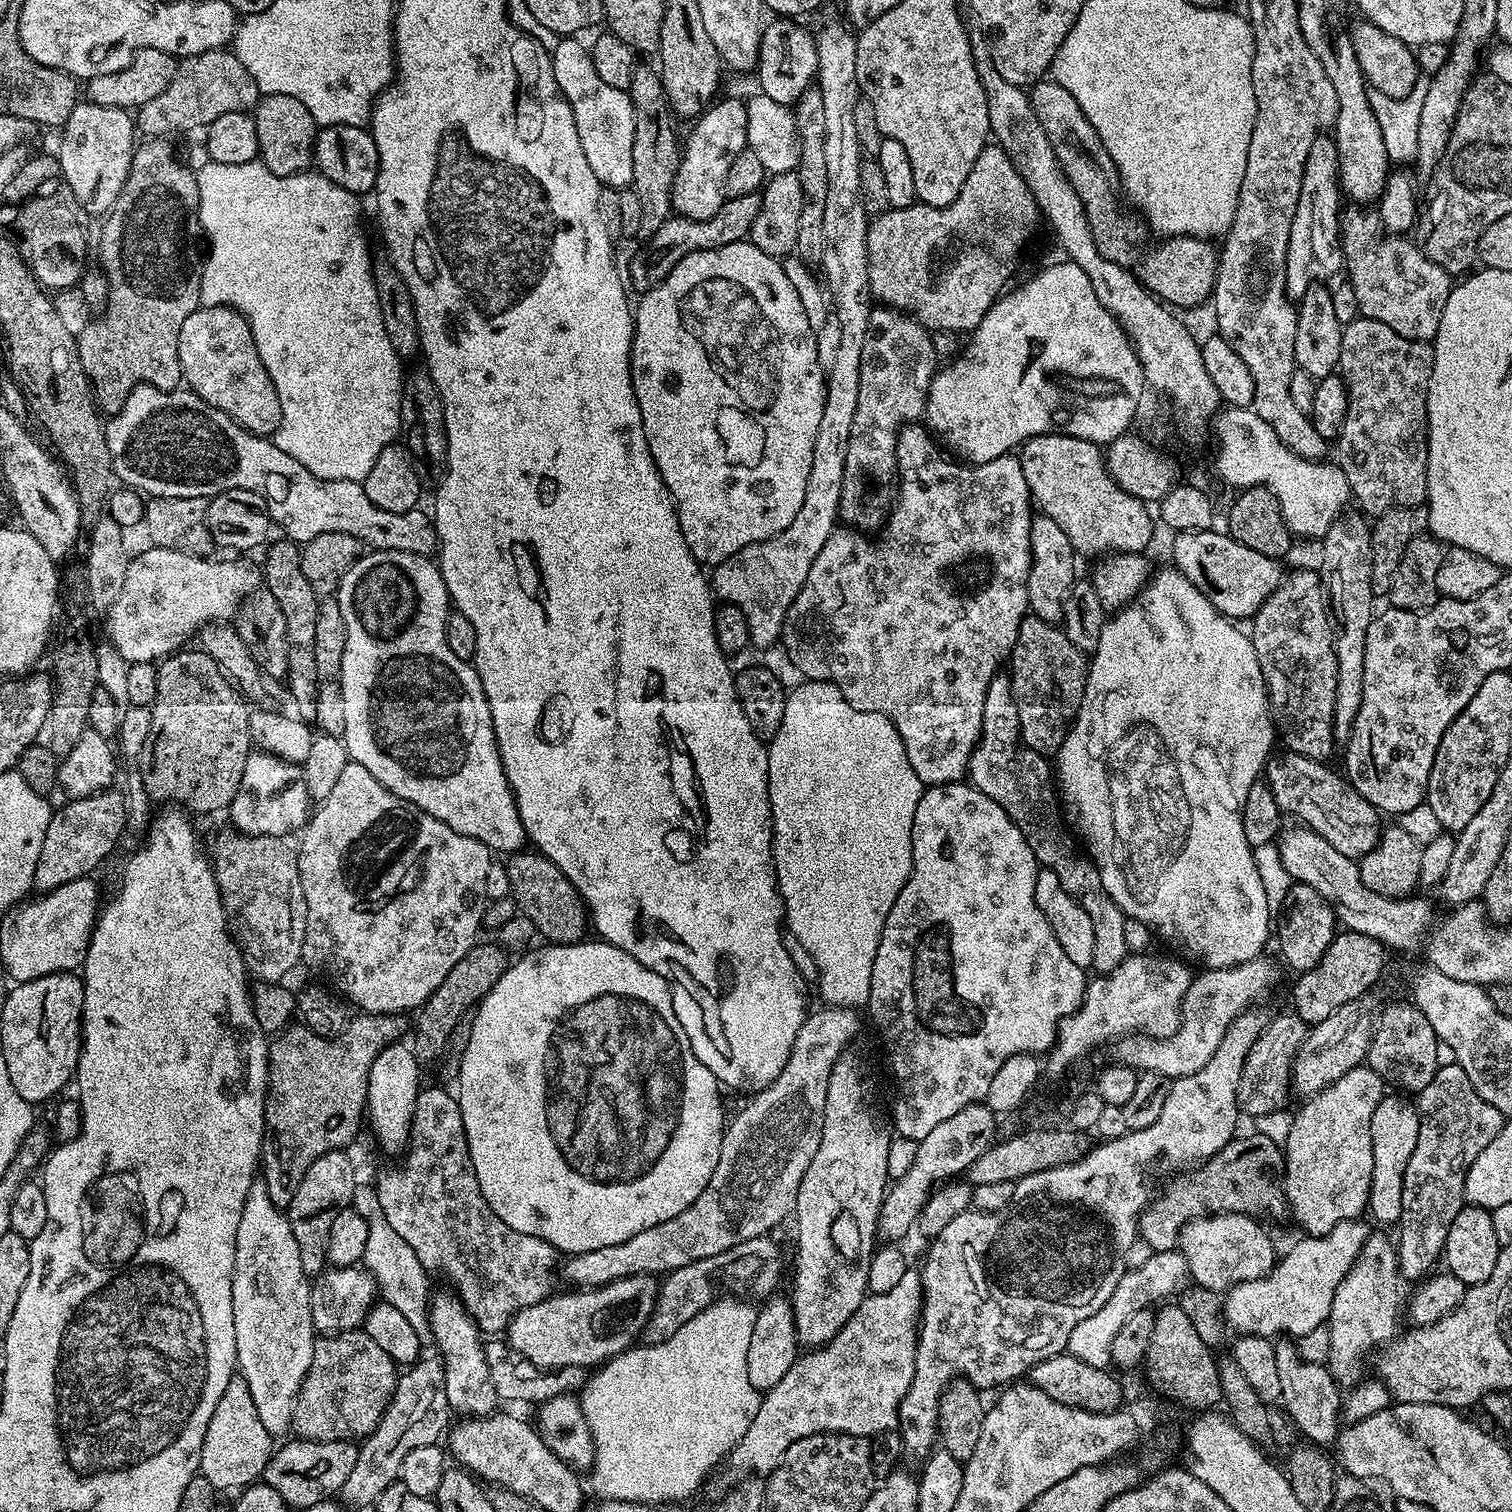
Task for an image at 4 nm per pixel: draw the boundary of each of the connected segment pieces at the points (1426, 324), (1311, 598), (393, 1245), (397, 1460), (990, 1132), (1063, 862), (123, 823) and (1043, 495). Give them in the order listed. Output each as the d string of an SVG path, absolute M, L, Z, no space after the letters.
M1348 206L1340 218L1340 246L1346 261L1346 280L1357 295L1359 315L1365 320L1377 320L1402 338L1435 341L1442 322L1442 310L1452 293L1454 280L1430 258L1423 247L1411 244L1400 234L1386 234L1376 210L1368 206Z
M1300 568L1281 579L1280 585L1262 602L1262 606L1251 617L1250 635L1258 654L1258 666L1264 675L1264 687L1268 689L1270 715L1275 731L1284 739L1288 752L1297 752L1311 760L1331 761L1332 747L1338 741L1332 737L1334 718L1334 690L1338 684L1338 658L1334 656L1334 638L1328 594L1320 580L1319 571Z
M357 1187L354 1206L362 1218L366 1218L370 1238L366 1242L366 1254L362 1261L363 1267L375 1277L383 1299L399 1310L403 1316L418 1330L421 1338L427 1337L430 1332L430 1291L428 1292L429 1273L425 1272L422 1262L418 1262L418 1254L398 1238L394 1226L386 1220L382 1206L378 1202L375 1187Z
M426 1356L411 1365L405 1372L407 1372L405 1375L403 1373L397 1379L395 1394L392 1396L391 1402L388 1403L386 1411L383 1412L378 1426L359 1445L356 1463L340 1491L341 1498L343 1497L354 1506L371 1507L377 1502L390 1485L397 1483L402 1462L405 1461L407 1454L421 1446L437 1443L451 1425L452 1411L446 1396L443 1361L436 1356L434 1358Z
M987 1103L971 1104L958 1110L958 1114L951 1118L946 1118L946 1122L934 1126L926 1138L919 1140L914 1154L914 1166L910 1166L910 1170L906 1170L906 1174L885 1191L884 1205L880 1207L880 1217L876 1223L881 1241L900 1242L911 1228L913 1231L917 1227L922 1206L937 1185L966 1173L971 1164L993 1145L998 1136L996 1120L997 1113L989 1110Z
M997 674L986 690L980 741L972 749L967 779L972 787L1006 810L1018 830L1022 830L1030 850L1036 855L1037 865L1054 870L1066 894L1070 894L1070 898L1074 898L1074 902L1078 902L1078 906L1090 914L1090 923L1094 926L1094 962L1091 971L1096 974L1113 972L1130 955L1126 946L1125 914L1118 902L1106 894L1106 886L1102 886L1096 865L1082 851L1077 837L1066 823L1058 799L1058 788L1054 783L1053 765L1040 753L1024 747L1021 741L1018 706L1014 702L1012 682L1007 675Z
M116 791L99 792L81 800L68 800L53 811L50 826L46 826L46 838L42 838L42 854L38 854L38 866L34 874L37 893L52 892L74 879L91 877L95 868L115 850L128 824L124 796Z
M1051 432L1045 436L1031 436L1029 440L1024 441L1019 449L1020 465L1022 472L1026 474L1026 482L1028 489L1032 491L1035 503L1038 505L1039 511L1045 516L1054 518L1054 522L1058 522L1058 526L1062 526L1062 530L1066 530L1066 534L1070 538L1073 548L1083 550L1083 548L1104 548L1100 550L1144 550L1144 547L1152 540L1152 520L1154 524L1154 516L1148 513L1149 505L1143 500L1139 500L1126 490L1122 490L1122 486L1108 473L1108 465L1106 463L1105 453L1102 451L1101 445L1083 440L1082 438L1074 438L1073 436L1063 436L1060 432Z

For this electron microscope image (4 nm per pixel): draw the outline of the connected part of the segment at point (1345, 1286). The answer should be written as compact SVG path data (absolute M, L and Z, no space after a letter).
M1373 1231L1361 1246L1361 1252L1342 1278L1331 1303L1326 1323L1330 1330L1330 1358L1326 1367L1344 1390L1356 1387L1365 1379L1364 1364L1360 1359L1371 1348L1387 1345L1398 1332L1396 1307L1400 1304L1400 1296L1396 1293L1396 1280L1400 1267L1396 1261L1393 1237L1384 1232L1387 1231Z

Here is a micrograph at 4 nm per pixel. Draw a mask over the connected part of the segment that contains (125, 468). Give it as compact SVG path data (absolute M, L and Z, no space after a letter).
M138 384L131 394L128 395L126 402L120 407L119 412L115 413L105 423L104 433L106 434L106 446L110 446L110 462L112 463L112 471L115 479L121 485L136 489L137 492L143 494L145 497L198 498L202 496L211 498L217 496L220 492L241 488L242 490L257 492L258 495L264 497L264 504L268 508L271 523L275 527L277 524L278 527L285 528L288 531L285 532L287 539L290 540L307 542L318 538L318 534L341 532L342 534L350 534L355 540L359 540L361 545L367 546L369 549L382 552L409 552L410 554L431 557L437 551L436 525L433 517L429 513L427 516L426 513L420 512L421 509L419 507L414 507L409 512L382 510L378 506L374 506L374 502L370 502L370 498L366 498L363 483L355 480L323 480L314 474L310 474L310 470L306 470L306 466L302 466L302 462L298 462L298 458L290 458L290 454L286 454L286 450L282 450L276 445L275 439L266 436L255 436L253 432L246 431L241 424L234 422L234 418L230 418L230 414L226 414L222 410L210 406L198 393L189 390L187 387L181 386L179 388L173 388L171 392L167 392L166 390L155 388L149 384Z

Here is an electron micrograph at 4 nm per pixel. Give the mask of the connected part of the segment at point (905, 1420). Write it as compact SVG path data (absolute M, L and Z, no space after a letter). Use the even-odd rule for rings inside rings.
M1245 1014L1240 1016L1228 1027L1222 1042L1218 1042L1218 1050L1214 1050L1214 1054L1210 1054L1210 1062L1206 1062L1197 1073L1172 1080L1170 1094L1166 1098L1166 1106L1162 1106L1162 1114L1158 1114L1158 1122L1154 1122L1154 1126L1146 1126L1146 1130L1138 1130L1137 1132L1128 1131L1127 1134L1120 1136L1117 1140L1104 1140L1100 1142L1100 1145L1097 1143L1095 1146L1090 1147L1080 1160L1072 1161L1066 1165L1054 1166L1053 1168L1042 1170L1040 1173L1032 1173L1028 1177L1020 1178L1016 1181L1016 1189L1012 1199L1015 1206L1006 1210L998 1210L997 1212L969 1210L958 1214L958 1218L954 1218L954 1222L950 1222L946 1226L946 1230L939 1232L929 1243L932 1245L928 1248L928 1257L924 1260L924 1268L921 1267L919 1269L920 1281L924 1287L924 1305L920 1307L920 1333L916 1336L914 1382L910 1386L910 1390L906 1392L906 1398L902 1398L900 1403L898 1431L904 1440L903 1455L907 1459L909 1456L910 1459L920 1462L933 1451L934 1445L938 1440L936 1419L938 1418L940 1396L953 1380L963 1378L971 1382L978 1390L996 1387L996 1389L999 1389L1001 1386L1011 1385L1013 1382L1019 1381L1025 1374L1028 1374L1036 1363L1063 1353L1068 1346L1070 1330L1074 1330L1074 1326L1078 1326L1078 1322L1090 1318L1090 1314L1102 1310L1104 1300L1100 1298L1092 1300L1096 1296L1096 1291L1100 1288L1100 1283L1104 1280L1104 1232L1102 1229L1096 1228L1096 1224L1108 1224L1108 1281L1106 1282L1106 1288L1108 1292L1113 1292L1118 1287L1118 1282L1124 1277L1126 1257L1130 1246L1138 1238L1140 1215L1144 1213L1145 1208L1151 1205L1157 1195L1158 1187L1156 1188L1156 1183L1163 1176L1169 1175L1168 1177L1171 1177L1181 1170L1191 1169L1193 1166L1208 1160L1218 1150L1224 1149L1232 1139L1235 1139L1238 1132L1238 1129L1236 1129L1238 1118L1240 1119L1237 1090L1242 1078L1242 1070L1246 1066L1246 1058L1250 1054L1254 1042L1258 1042L1266 1023L1265 1017L1252 1015ZM1028 1204L1076 1204L1076 1220L1071 1220L1060 1208L1048 1208L1045 1212L1035 1212Z

